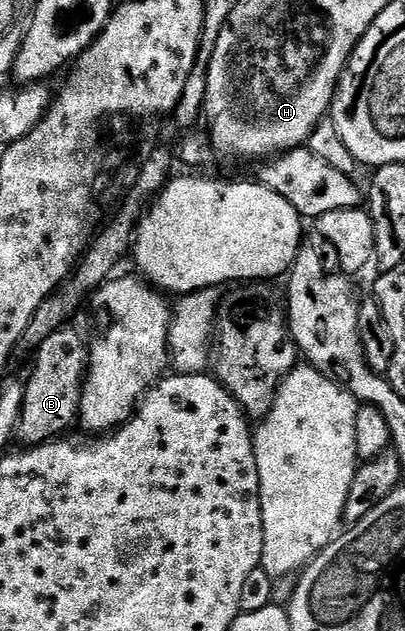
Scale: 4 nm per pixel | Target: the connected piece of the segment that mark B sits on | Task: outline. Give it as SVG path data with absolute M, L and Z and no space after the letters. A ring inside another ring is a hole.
M71 327L57 329L33 354L34 370L30 373L30 378L25 378L26 394L22 404L22 414L16 434L17 440L23 446L33 447L36 445L45 445L46 442L52 441L63 436L62 433L70 424L78 421L78 404L82 398L82 382L86 379L87 366L90 363L90 350L88 348L87 338L82 338L76 330Z

